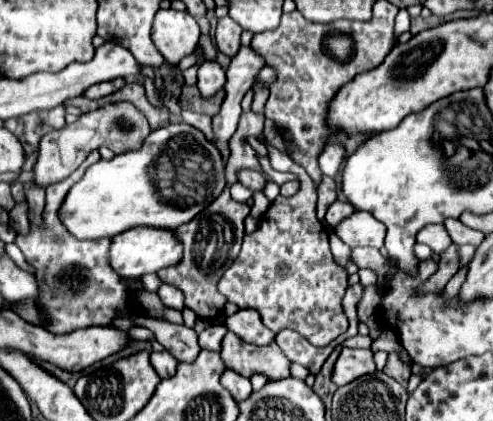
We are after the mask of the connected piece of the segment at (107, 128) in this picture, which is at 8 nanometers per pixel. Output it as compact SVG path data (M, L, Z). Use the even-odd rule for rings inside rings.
M119 102L115 106L103 106L103 110L95 110L91 114L79 116L77 122L63 126L61 130L53 130L41 138L39 144L39 158L33 166L33 184L35 186L49 186L53 182L59 182L67 178L85 158L91 150L103 146L109 146L115 154L125 150L135 150L143 144L143 138L151 132L147 120L135 106L129 106L127 102Z

